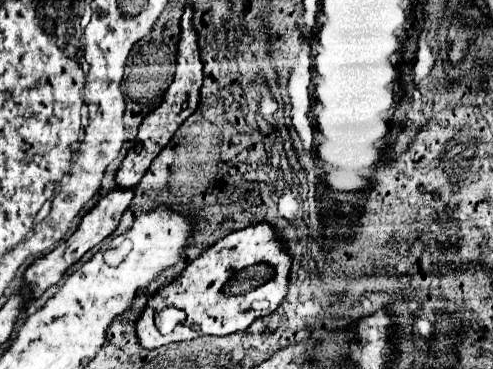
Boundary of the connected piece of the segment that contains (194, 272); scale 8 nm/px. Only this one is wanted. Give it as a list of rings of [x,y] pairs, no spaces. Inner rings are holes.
[[[256,223],[246,229],[228,233],[224,239],[216,241],[212,247],[202,251],[192,263],[188,263],[188,267],[180,275],[176,275],[170,283],[162,285],[148,299],[146,309],[142,311],[142,317],[138,317],[136,323],[138,343],[144,349],[156,349],[174,341],[196,339],[200,335],[230,335],[248,329],[256,319],[270,315],[286,297],[290,261],[292,259],[286,253],[286,247],[278,241],[276,229],[270,223]],[[258,263],[264,263],[274,271],[270,281],[242,295],[232,295],[230,291],[222,289],[234,273],[238,273],[248,265],[258,265]],[[166,307],[178,307],[186,313],[186,319],[178,327],[174,327],[170,335],[162,335],[156,325],[158,313]]]

